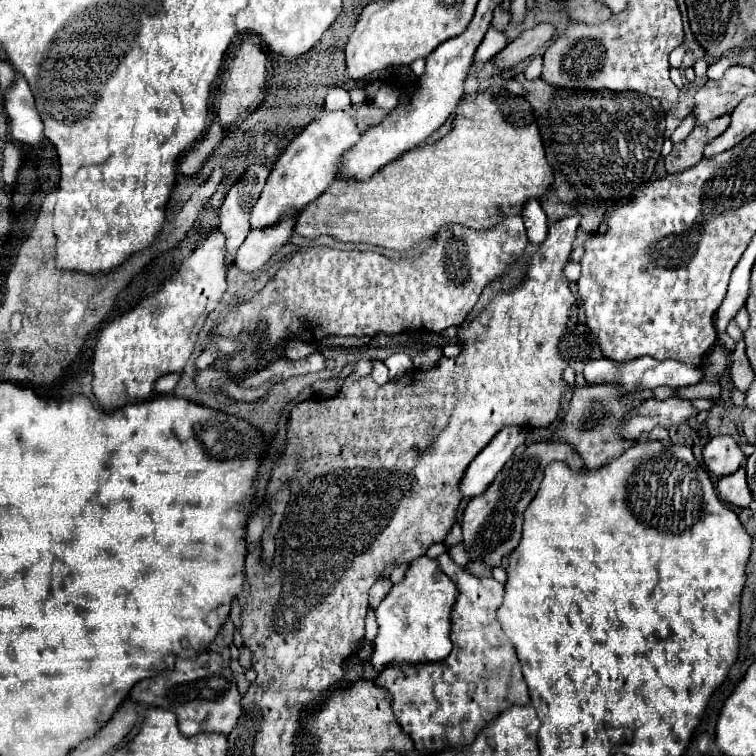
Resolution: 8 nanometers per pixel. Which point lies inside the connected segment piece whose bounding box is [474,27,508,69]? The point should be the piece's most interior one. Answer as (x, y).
(494, 41)

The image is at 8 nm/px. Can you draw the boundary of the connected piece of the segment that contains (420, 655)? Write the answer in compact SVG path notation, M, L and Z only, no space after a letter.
M420 557L416 561L410 563L404 579L400 583L396 583L390 593L380 601L380 605L376 607L376 623L378 623L378 635L372 641L372 659L370 663L374 665L374 669L382 671L388 665L416 665L416 663L438 663L444 661L450 655L452 649L452 641L450 641L450 615L452 615L452 607L454 607L454 599L456 593L460 593L456 589L456 583L444 575L444 571L440 571L438 563L430 557Z

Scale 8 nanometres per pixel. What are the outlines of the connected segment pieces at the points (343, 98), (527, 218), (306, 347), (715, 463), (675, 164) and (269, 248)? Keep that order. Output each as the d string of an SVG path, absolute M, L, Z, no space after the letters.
M328 87L326 91L326 107L332 111L346 109L350 105L350 95L344 87Z
M528 199L528 203L522 209L522 217L524 217L526 231L528 231L528 239L532 243L542 243L546 239L546 231L548 231L548 217L542 211L540 201Z
M290 341L290 343L284 347L284 351L286 351L286 357L288 357L288 359L304 359L306 355L310 355L310 353L316 351L316 345L312 345L312 343L302 343L302 341Z
M716 435L704 447L704 465L716 477L734 473L742 463L744 455L730 435Z
M722 115L720 119L712 119L712 123L704 127L694 127L694 131L682 141L674 143L670 155L666 155L664 165L666 173L680 173L692 165L696 165L704 155L704 145L726 131L730 115Z
M294 217L284 219L276 227L268 227L262 231L252 229L236 253L234 265L244 273L254 273L262 269L270 261L270 257L278 253L284 243L288 243L292 229L294 229Z

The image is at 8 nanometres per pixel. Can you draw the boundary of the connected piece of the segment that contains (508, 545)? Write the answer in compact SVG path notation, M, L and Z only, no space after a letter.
M544 441L532 443L524 449L524 453L514 455L504 469L498 473L494 483L480 497L474 497L462 515L462 545L470 553L472 561L482 561L490 567L502 563L502 559L518 545L522 535L522 515L528 503L534 499L540 481L544 477L544 467L550 461L564 461L572 469L582 469L584 461L576 453L576 449L568 443L560 441Z

